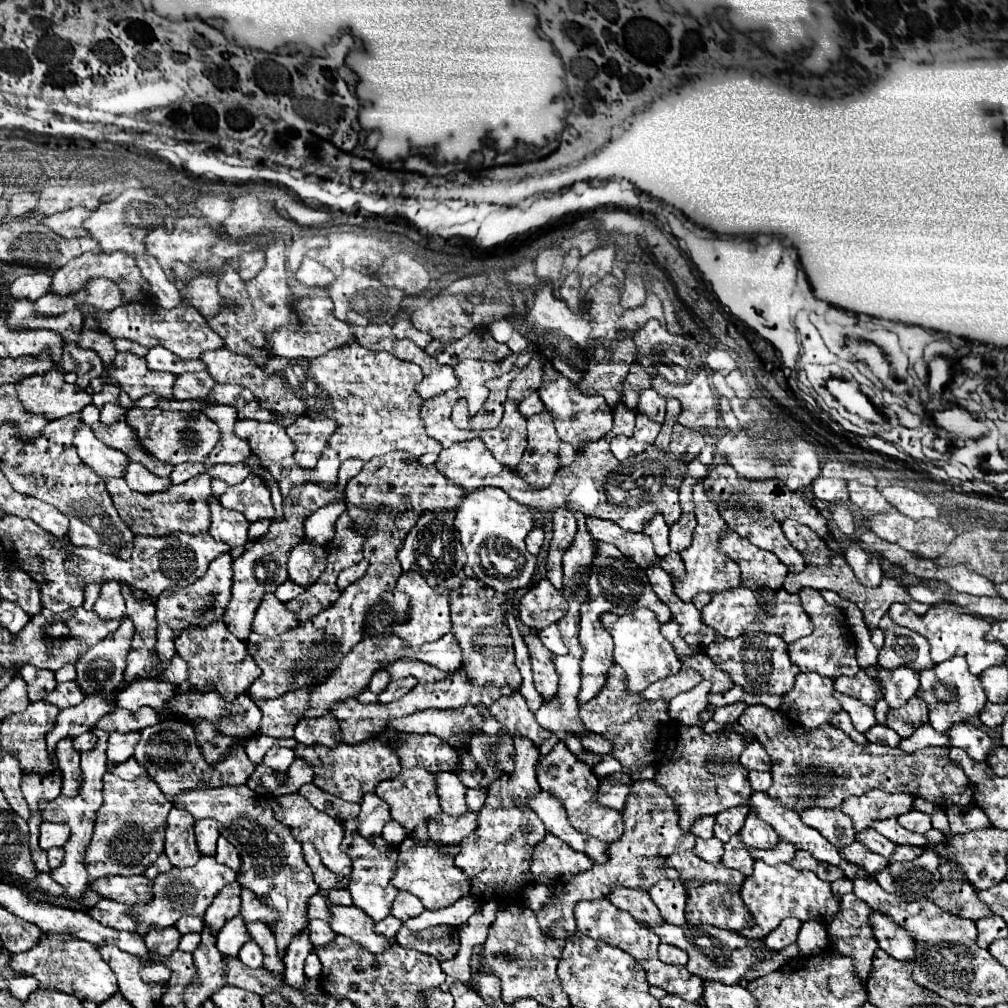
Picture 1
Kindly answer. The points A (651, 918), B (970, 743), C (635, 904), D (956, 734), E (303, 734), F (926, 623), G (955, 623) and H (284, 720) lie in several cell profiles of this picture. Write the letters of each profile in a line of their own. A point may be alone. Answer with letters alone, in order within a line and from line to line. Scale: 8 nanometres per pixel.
A C
B D
E
F G
H

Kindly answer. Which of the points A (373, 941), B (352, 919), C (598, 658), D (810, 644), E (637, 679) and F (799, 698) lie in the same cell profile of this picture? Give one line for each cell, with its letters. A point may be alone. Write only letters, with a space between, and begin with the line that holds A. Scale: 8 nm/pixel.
A B
C
D
E
F

